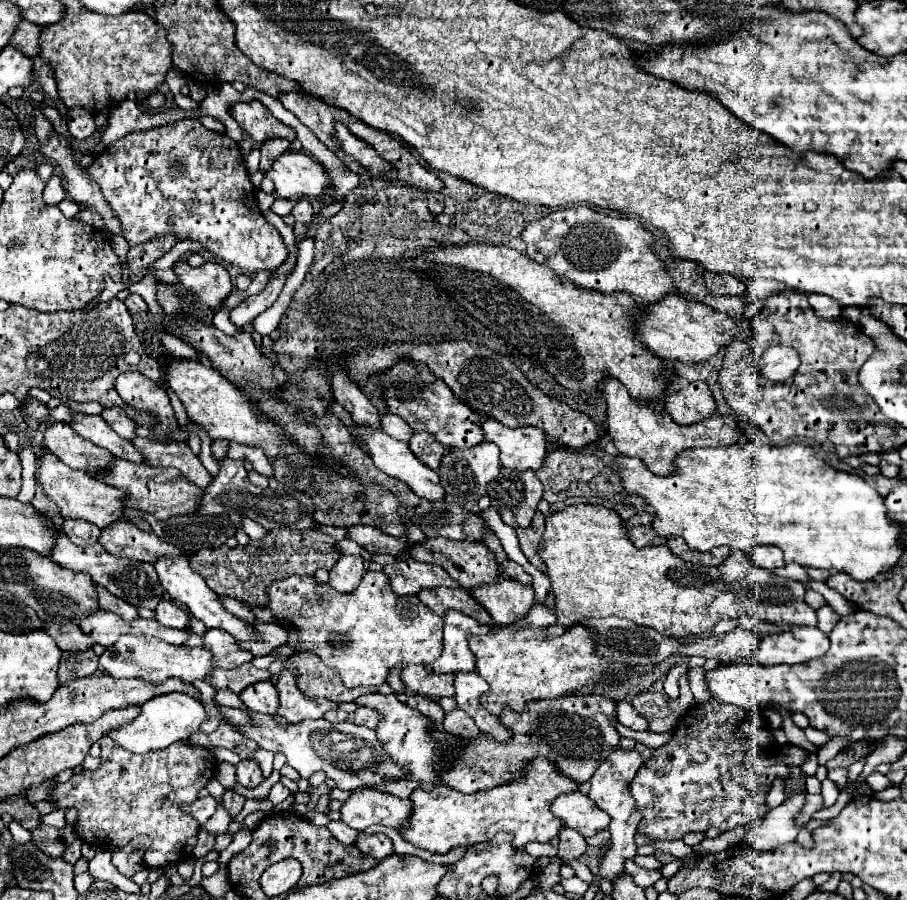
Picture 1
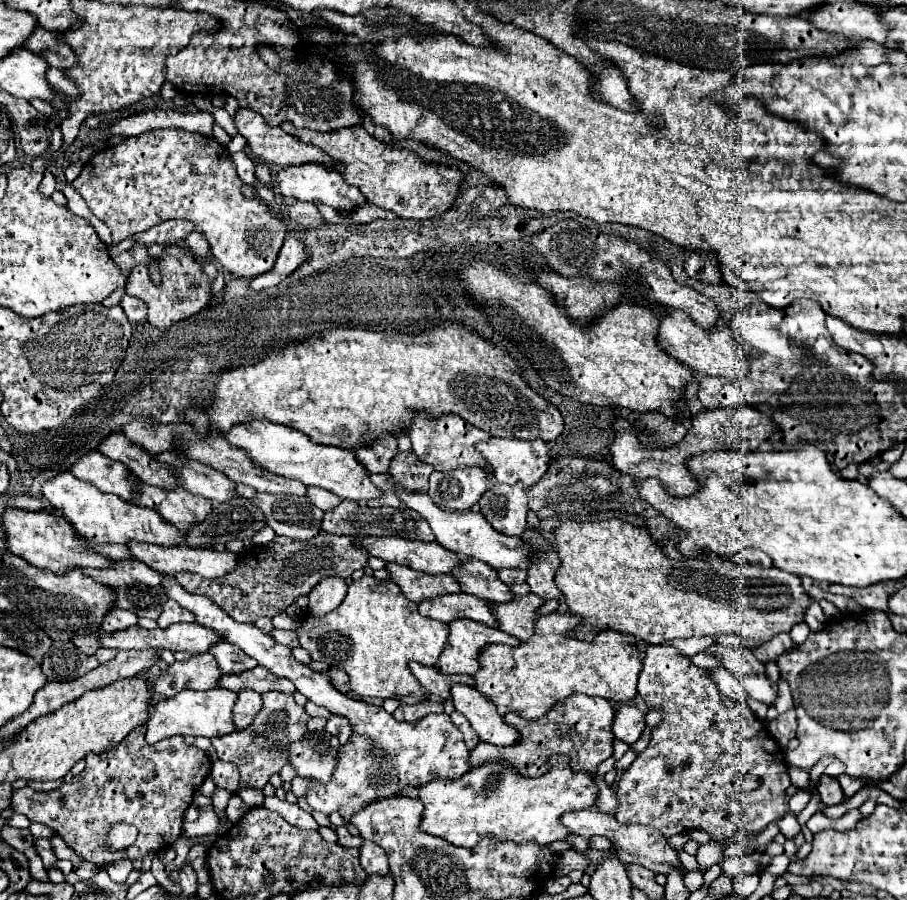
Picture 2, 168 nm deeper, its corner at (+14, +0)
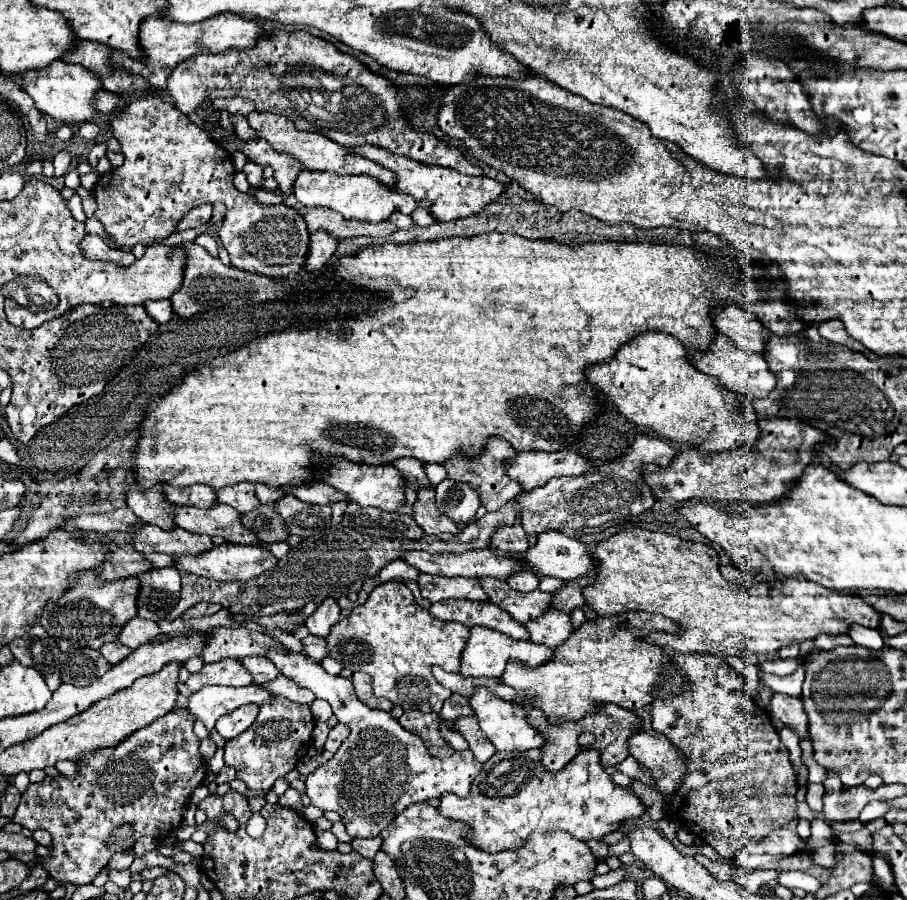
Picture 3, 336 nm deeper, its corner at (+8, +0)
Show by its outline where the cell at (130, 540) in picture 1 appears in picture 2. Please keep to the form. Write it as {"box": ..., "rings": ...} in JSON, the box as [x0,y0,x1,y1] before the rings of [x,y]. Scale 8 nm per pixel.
{"box":[128,542,238,578],"rings":[[[142,542],[128,544],[132,556],[150,568],[162,574],[178,574],[178,572],[194,572],[204,578],[222,578],[234,566],[238,566],[238,554],[224,550],[210,550],[210,548],[190,548],[190,546],[154,546]]]}

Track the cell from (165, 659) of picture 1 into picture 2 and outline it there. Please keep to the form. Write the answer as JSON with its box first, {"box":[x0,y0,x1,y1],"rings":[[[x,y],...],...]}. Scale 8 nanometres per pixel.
{"box":[152,654,222,696],"rings":[[[212,654],[194,656],[186,662],[174,662],[160,678],[152,682],[154,692],[160,692],[164,696],[174,696],[186,688],[192,690],[212,690],[218,686],[222,678],[222,670],[218,670],[216,658]]]}

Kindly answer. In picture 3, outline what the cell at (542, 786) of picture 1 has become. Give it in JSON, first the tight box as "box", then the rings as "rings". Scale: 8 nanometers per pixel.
{"box":[440,750,646,852],"rings":[[[540,750],[526,752],[496,752],[488,762],[484,762],[482,772],[472,782],[470,794],[466,798],[458,798],[456,794],[442,794],[440,814],[450,820],[458,820],[466,824],[470,830],[466,834],[466,842],[486,852],[502,852],[514,850],[532,832],[570,832],[576,840],[600,840],[604,834],[620,828],[624,820],[632,820],[644,814],[646,806],[638,796],[630,792],[630,788],[616,786],[606,770],[600,766],[598,750],[582,750],[576,754],[560,772],[548,772],[540,762]]]}

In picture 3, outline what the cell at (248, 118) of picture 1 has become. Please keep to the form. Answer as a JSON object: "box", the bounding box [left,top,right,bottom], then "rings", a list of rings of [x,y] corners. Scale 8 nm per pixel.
{"box":[248,112,396,186],"rings":[[[250,112],[248,116],[248,122],[250,126],[258,132],[260,138],[268,140],[270,146],[276,150],[276,152],[284,152],[284,154],[290,154],[294,156],[302,168],[306,170],[318,170],[318,172],[332,172],[332,174],[368,174],[372,178],[376,178],[378,182],[386,184],[386,186],[392,186],[396,176],[382,168],[380,164],[372,162],[372,160],[366,160],[362,156],[352,156],[350,154],[350,148],[344,148],[336,142],[332,142],[330,138],[322,136],[322,134],[316,134],[316,132],[300,132],[294,128],[294,122],[288,122],[288,118],[280,116],[280,114],[270,114],[270,112]]]}

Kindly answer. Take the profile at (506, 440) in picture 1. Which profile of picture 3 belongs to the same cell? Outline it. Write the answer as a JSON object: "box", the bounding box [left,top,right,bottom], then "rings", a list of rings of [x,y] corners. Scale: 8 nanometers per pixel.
{"box":[504,450,590,492],"rings":[[[528,450],[516,452],[516,456],[510,458],[504,468],[512,480],[520,482],[524,492],[530,492],[544,486],[550,478],[584,474],[590,470],[590,464],[572,450],[560,450],[554,454]]]}

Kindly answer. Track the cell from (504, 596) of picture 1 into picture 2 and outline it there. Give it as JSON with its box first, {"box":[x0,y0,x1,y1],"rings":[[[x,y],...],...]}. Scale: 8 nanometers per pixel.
{"box":[492,594,544,640],"rings":[[[536,594],[528,596],[516,596],[516,600],[506,604],[492,604],[494,616],[498,618],[500,630],[520,638],[528,640],[534,634],[534,622],[536,622],[536,610],[544,604],[544,600]]]}

